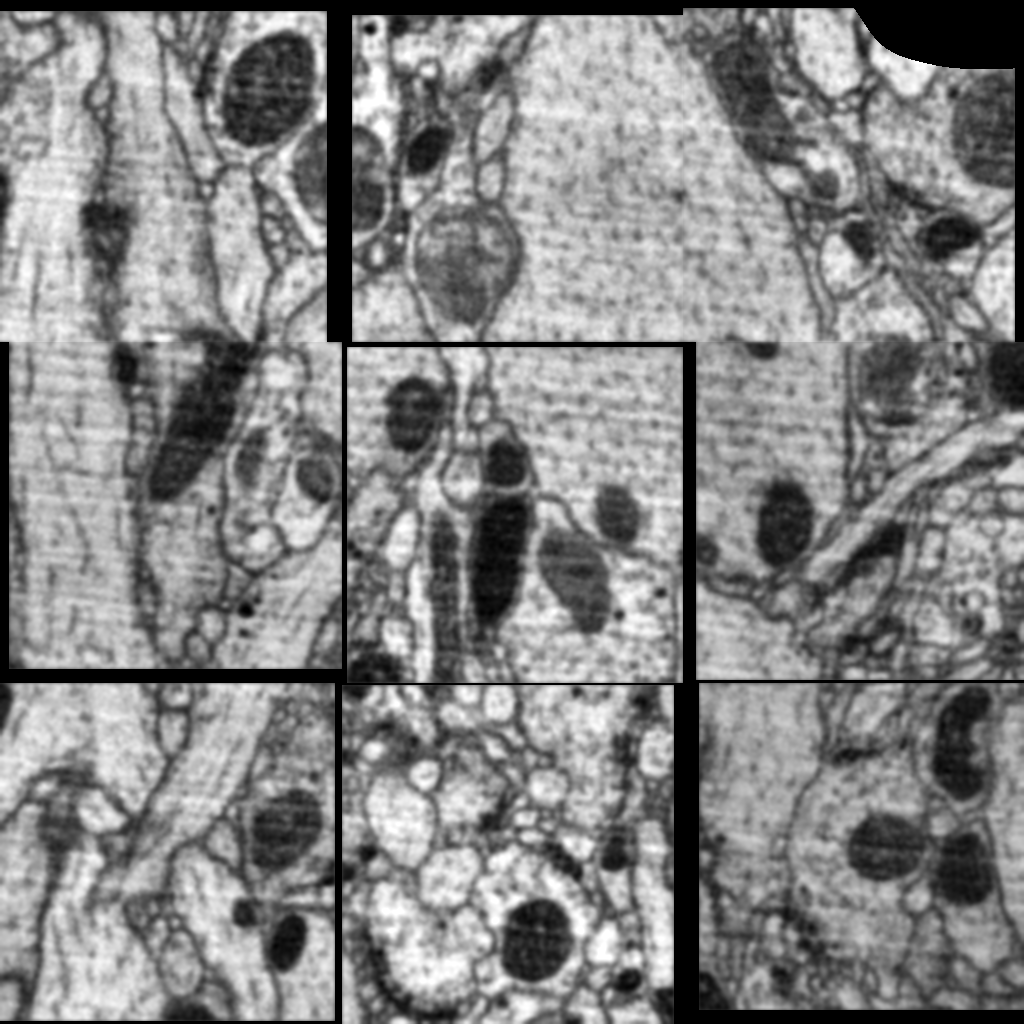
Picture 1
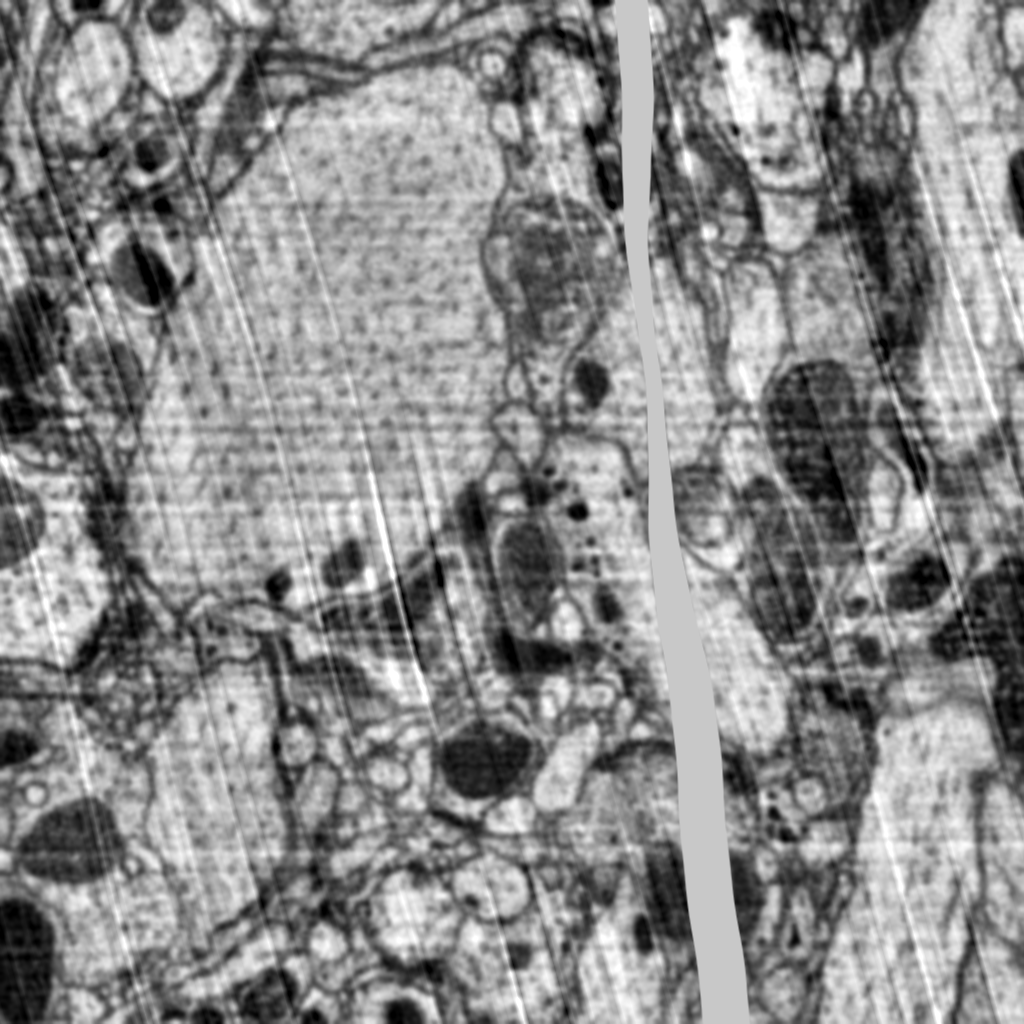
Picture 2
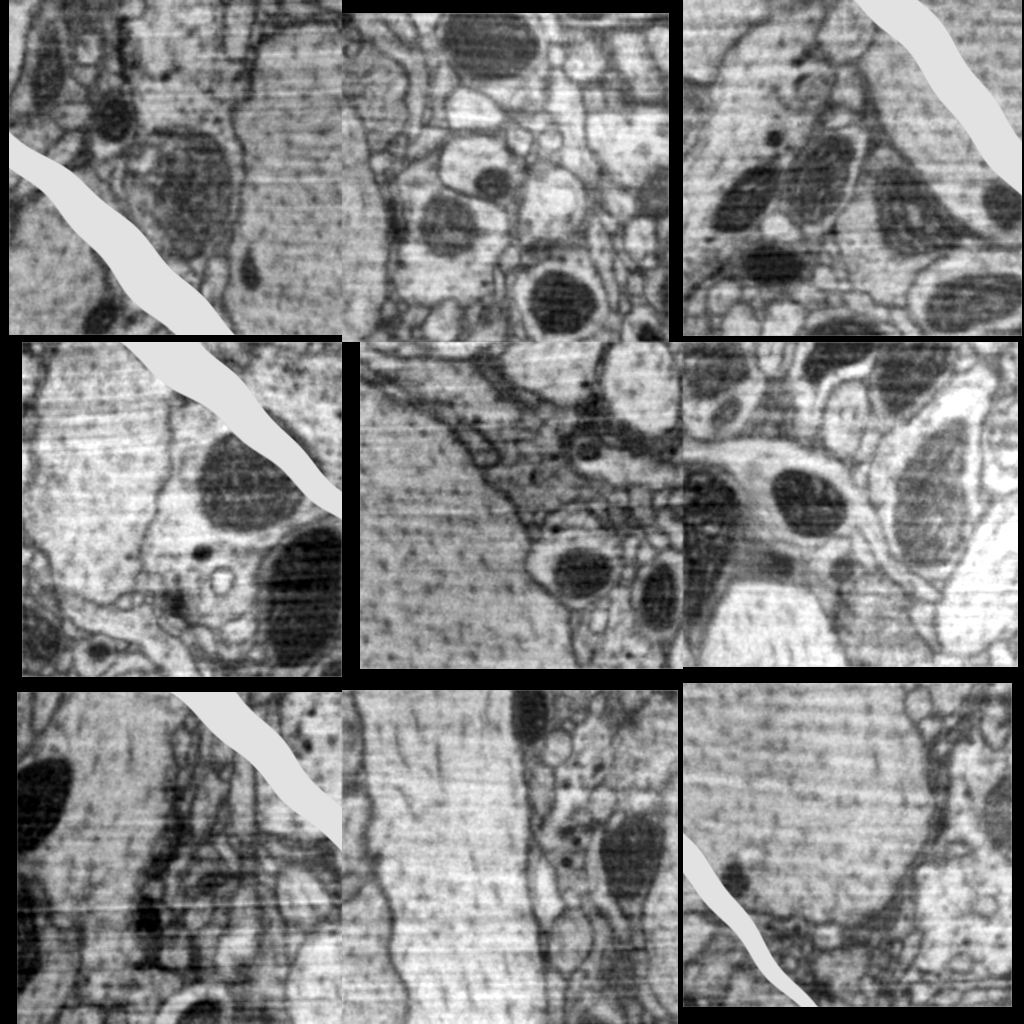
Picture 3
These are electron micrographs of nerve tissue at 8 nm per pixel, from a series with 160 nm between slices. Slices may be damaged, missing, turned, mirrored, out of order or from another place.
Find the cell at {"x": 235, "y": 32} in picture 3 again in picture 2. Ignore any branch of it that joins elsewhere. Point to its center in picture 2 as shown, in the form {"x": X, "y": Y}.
{"x": 506, "y": 120}

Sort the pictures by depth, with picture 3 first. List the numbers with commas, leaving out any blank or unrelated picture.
3, 2, 1

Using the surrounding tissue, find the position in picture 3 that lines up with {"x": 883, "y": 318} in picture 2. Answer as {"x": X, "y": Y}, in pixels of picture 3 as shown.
{"x": 192, "y": 946}

